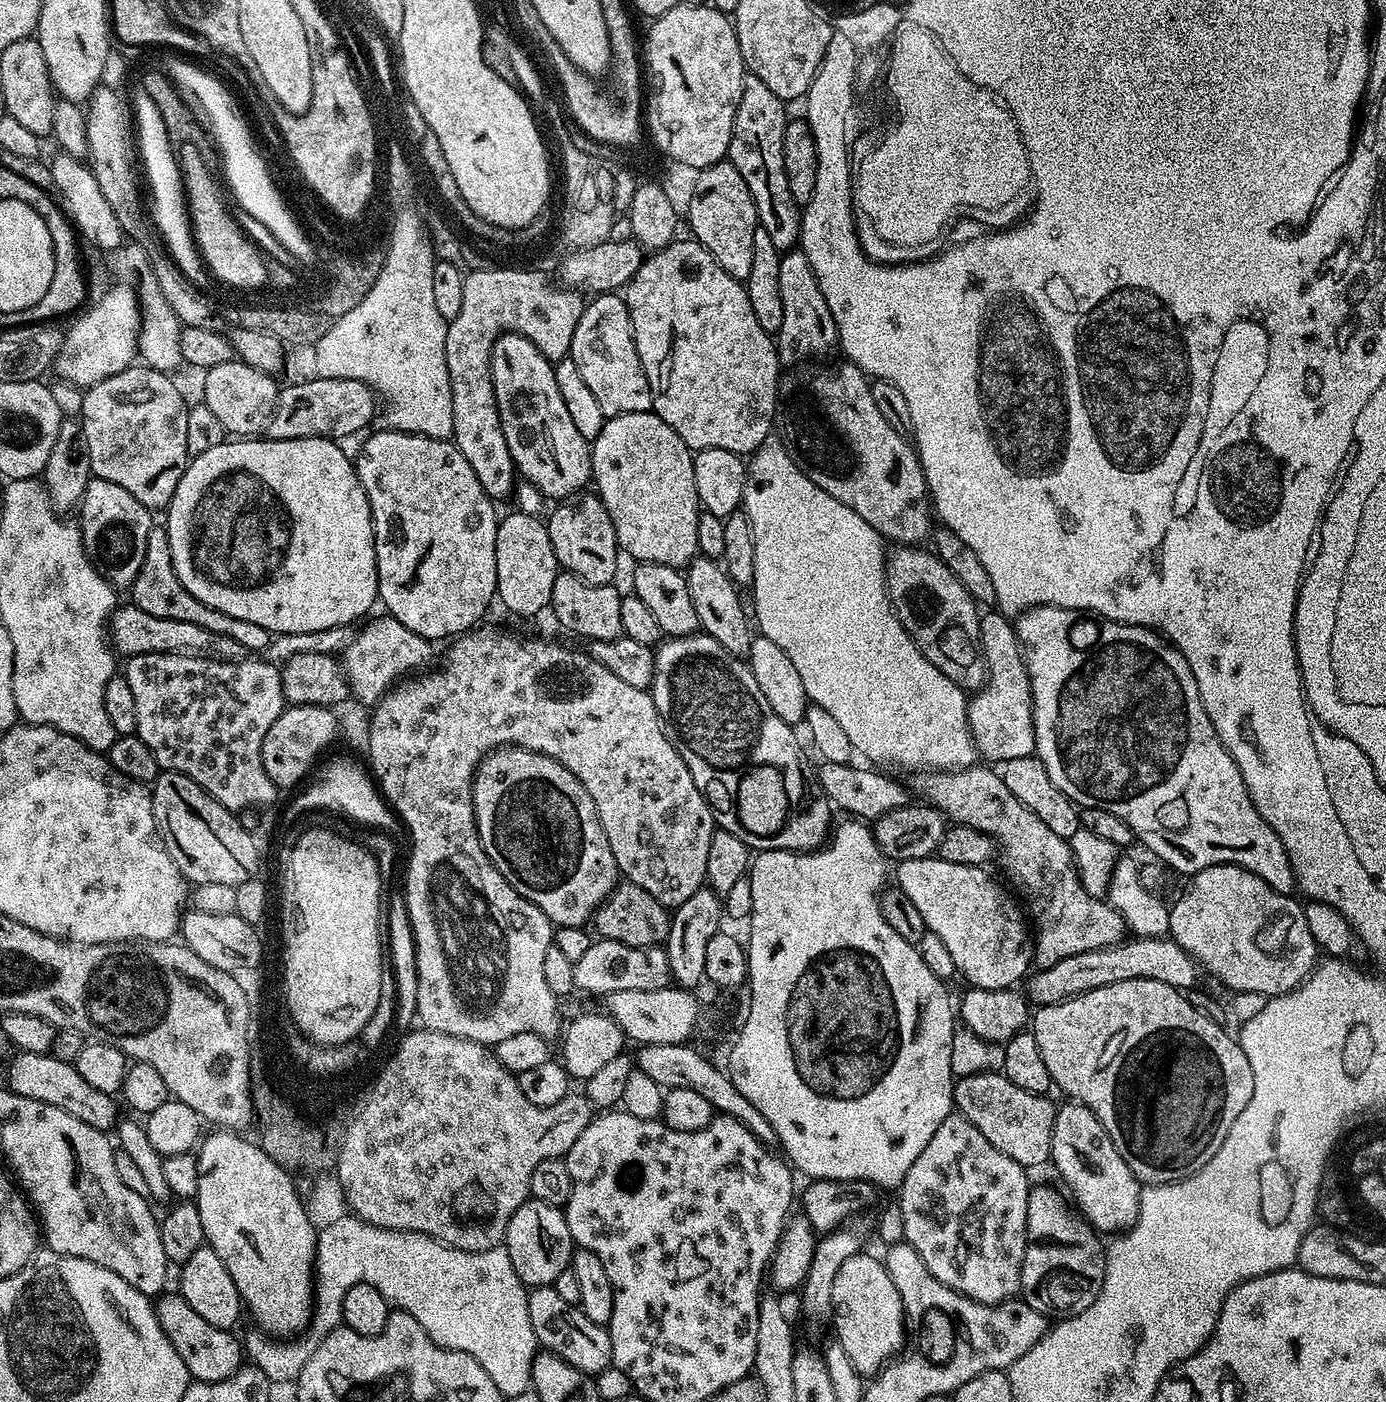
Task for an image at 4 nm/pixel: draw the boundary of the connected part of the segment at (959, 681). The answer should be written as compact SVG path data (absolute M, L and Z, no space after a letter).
M896 546L893 549L886 556L884 583L889 596L887 599L900 619L901 629L910 634L918 650L922 650L924 657L938 666L950 682L965 690L983 688L988 668L984 665L984 652L980 649L982 612L977 601L972 599L966 587L935 551L924 546Z

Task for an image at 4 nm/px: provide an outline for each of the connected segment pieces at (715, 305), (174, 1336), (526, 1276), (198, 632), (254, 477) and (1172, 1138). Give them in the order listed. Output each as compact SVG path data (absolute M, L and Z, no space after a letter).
M677 238L667 244L665 248L660 249L659 252L651 253L645 259L642 267L632 275L632 281L622 292L634 330L638 358L642 362L642 370L650 382L652 411L658 418L662 418L662 422L666 422L666 426L670 426L670 430L674 430L674 434L678 434L678 438L682 438L682 442L686 442L688 448L693 450L717 448L718 450L751 454L773 431L772 419L776 416L776 387L780 384L780 368L782 369L780 353L777 352L770 333L762 330L762 326L758 326L758 318L754 318L754 309L750 307L747 287L741 281L730 278L730 274L726 274L726 270L722 270L722 266L718 266L718 262L714 262L711 254L696 239L687 239Z
M179 1294L168 1295L161 1295L155 1301L156 1317L160 1319L166 1338L170 1338L170 1346L182 1357L185 1373L193 1381L202 1382L218 1382L233 1376L242 1367L241 1341L235 1340L229 1329L210 1326L210 1322L205 1322Z
M529 1198L525 1204L518 1206L518 1210L514 1210L514 1218L510 1218L506 1226L502 1244L510 1254L510 1262L514 1262L518 1278L532 1288L555 1285L558 1274L572 1263L574 1245L563 1211L541 1200Z
M131 602L121 603L117 607L106 631L113 649L124 658L155 652L211 656L213 660L243 660L246 656L246 649L238 642L234 642L234 638L226 638L226 634L214 634L214 630L202 630L202 626L194 626L194 622L178 622L174 618L154 618L154 614L138 610Z
M321 436L289 440L232 438L214 446L214 450L206 450L206 454L191 457L188 469L182 474L182 482L178 482L178 490L174 490L174 498L170 498L166 509L170 558L174 562L178 582L182 582L182 586L186 586L186 590L190 590L198 602L206 602L206 606L222 610L222 614L230 614L230 618L254 622L254 626L262 626L273 634L306 634L314 630L330 630L343 624L355 625L355 620L362 619L371 610L372 603L375 605L378 600L374 526L370 502L366 498L366 490L362 490L353 457L348 457L340 447L337 441Z
M1130 978L1126 982L1114 982L1114 986L1102 986L1098 990L1090 990L1078 994L1069 1000L1057 1004L1039 1005L1031 1013L1030 1030L1038 1042L1038 1050L1042 1050L1042 1059L1046 1061L1046 1070L1050 1070L1053 1085L1065 1092L1069 1101L1084 1104L1102 1122L1106 1134L1110 1134L1110 1142L1118 1146L1118 1154L1126 1158L1126 1166L1135 1174L1137 1180L1145 1185L1172 1184L1175 1180L1184 1180L1193 1176L1226 1142L1226 1134L1230 1134L1230 1126L1234 1126L1234 1118L1246 1110L1250 1098L1254 1094L1254 1070L1250 1070L1250 1058L1242 1050L1239 1039L1228 1033L1227 1027L1215 1025L1210 1018L1198 1014L1185 993L1181 989L1170 986L1166 982L1147 980L1146 978Z

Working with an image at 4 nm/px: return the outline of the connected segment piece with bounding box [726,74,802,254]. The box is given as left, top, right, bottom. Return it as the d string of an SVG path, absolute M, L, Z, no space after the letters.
M751 74L745 75L742 82L742 98L738 102L734 114L734 130L726 157L727 163L733 164L738 170L738 174L742 174L746 186L750 186L759 227L764 228L766 234L770 234L770 242L774 242L774 246L782 254L793 251L799 245L802 215L801 205L796 204L790 194L790 182L786 182L782 138L784 137L784 127L788 125L790 116L789 113L784 113L784 108L786 108L785 101L780 100L778 94L774 94L774 90L770 90L770 86L766 86L766 82L762 82L762 78Z

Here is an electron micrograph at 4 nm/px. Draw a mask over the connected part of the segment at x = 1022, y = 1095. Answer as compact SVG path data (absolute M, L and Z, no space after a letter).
M1003 1071L979 1072L973 1076L961 1076L952 1089L954 1108L965 1116L986 1137L990 1146L1002 1150L1024 1169L1033 1170L1039 1164L1048 1164L1052 1159L1052 1139L1054 1138L1054 1118L1057 1101L1048 1100L1047 1095L1030 1094L1014 1086Z

